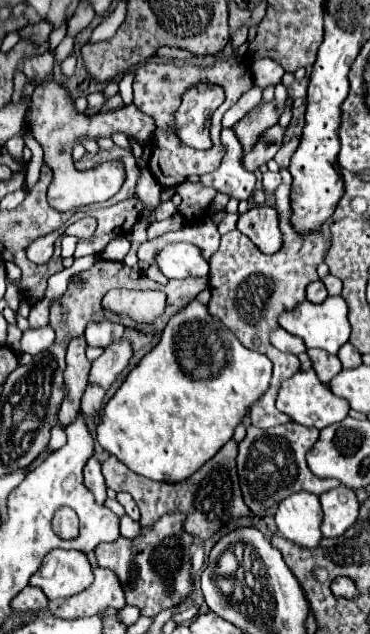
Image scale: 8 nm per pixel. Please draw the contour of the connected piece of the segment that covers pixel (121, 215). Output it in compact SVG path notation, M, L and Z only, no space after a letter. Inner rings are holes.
M129 198L125 202L119 202L111 208L103 208L103 210L97 210L93 216L97 218L99 226L95 230L95 234L87 240L79 240L77 242L77 250L75 250L75 256L81 258L81 256L87 256L87 254L97 254L99 250L105 248L105 244L109 240L113 240L115 236L119 236L119 228L123 228L123 234L131 232L133 224L139 220L141 212L145 212L147 206L137 198ZM135 208L135 212L133 212Z

